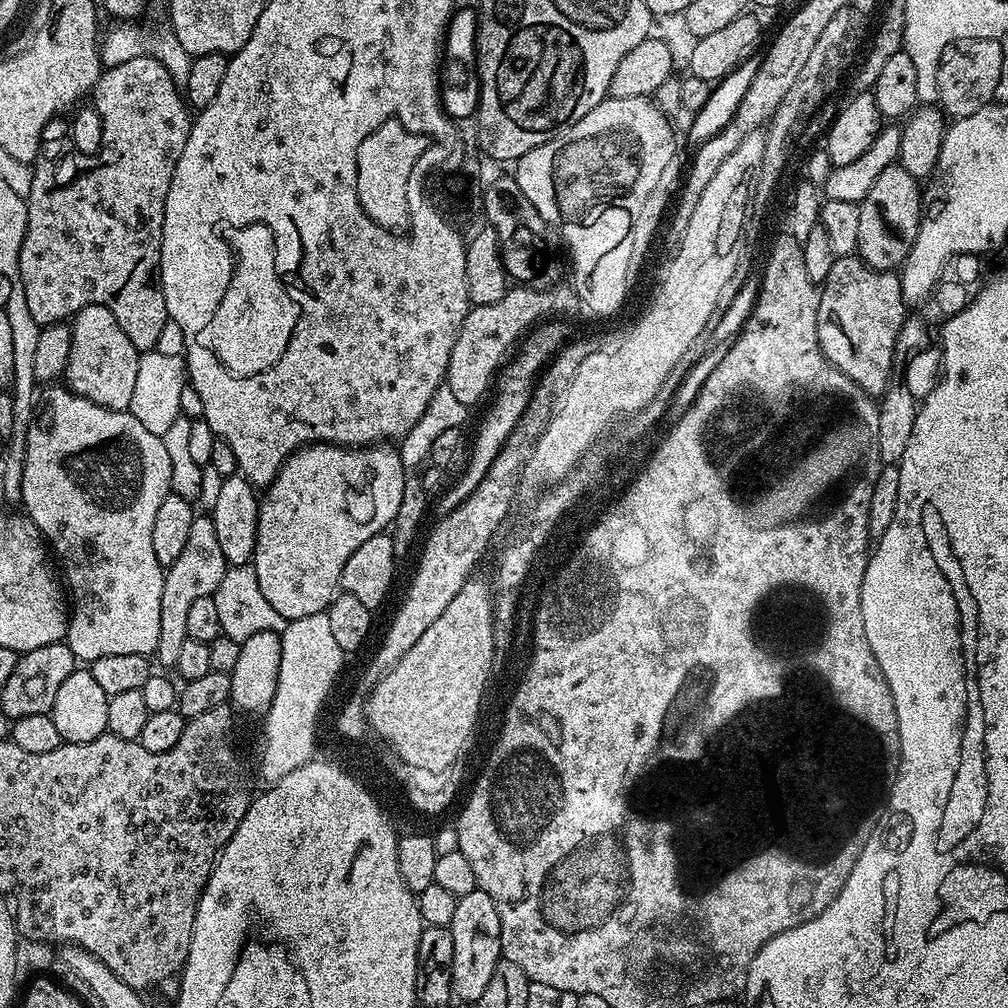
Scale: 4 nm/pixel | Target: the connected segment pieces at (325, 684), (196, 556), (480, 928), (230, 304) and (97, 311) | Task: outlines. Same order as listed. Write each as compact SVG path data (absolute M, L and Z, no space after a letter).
M327 611L310 614L301 620L291 621L292 636L283 637L284 649L280 659L280 682L272 705L263 713L264 757L260 760L260 776L265 785L277 784L290 770L307 764L317 755L316 719L320 716L320 703L324 695L336 684L346 653L338 646L330 631Z
M197 515L194 526L190 526L190 534L186 537L186 547L180 557L166 569L164 585L162 586L162 630L158 634L158 646L154 653L155 659L168 667L175 669L178 653L182 642L188 639L186 634L186 617L190 615L190 605L197 598L206 598L216 591L218 582L226 574L229 562L222 554L218 543L214 522L207 515Z
M475 888L470 894L459 897L454 906L454 918L450 925L454 938L454 962L452 963L452 995L458 1001L475 1002L482 998L486 985L494 975L494 966L501 960L500 935L502 926L498 918L498 906L490 894Z
M242 224L233 232L236 232L232 236L236 265L232 268L232 277L220 296L219 304L215 305L209 317L208 345L227 372L234 376L253 376L262 374L262 370L270 370L270 366L274 366L278 358L282 358L286 346L290 346L296 324L302 317L286 286L280 281L276 269L276 239L271 230L265 224Z
M91 304L71 317L70 327L70 362L63 375L67 387L98 406L119 412L127 410L134 395L134 382L138 379L141 352L126 338L122 326L118 326L118 318L114 318L106 306Z

